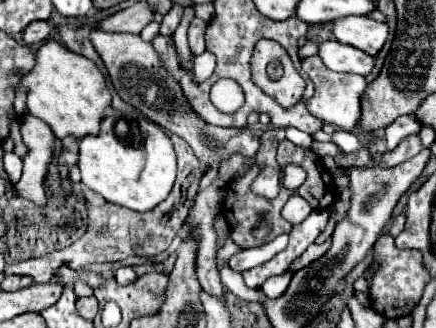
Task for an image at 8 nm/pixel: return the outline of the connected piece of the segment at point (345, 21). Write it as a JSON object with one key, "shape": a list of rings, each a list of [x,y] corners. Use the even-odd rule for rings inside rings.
{"shape":[[[343,16],[331,24],[335,40],[375,56],[387,38],[387,24],[367,16]]]}

